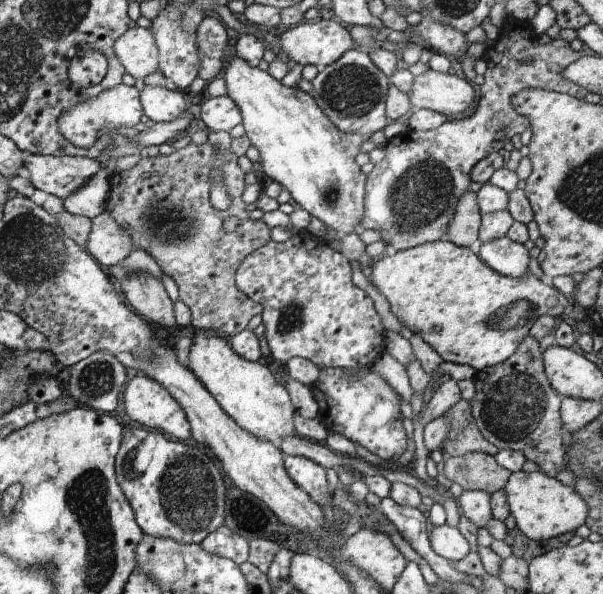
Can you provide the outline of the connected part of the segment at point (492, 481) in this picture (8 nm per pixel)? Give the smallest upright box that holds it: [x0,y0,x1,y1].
[444,452,512,496]

